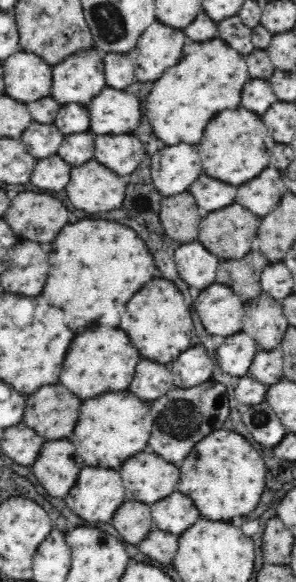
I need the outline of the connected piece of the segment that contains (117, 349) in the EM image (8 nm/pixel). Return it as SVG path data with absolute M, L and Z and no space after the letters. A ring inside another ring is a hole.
M97 326L95 330L83 332L73 338L71 350L67 350L67 358L61 372L61 382L79 398L95 398L97 394L111 392L111 390L125 390L129 388L135 366L139 364L141 354L129 342L127 334L111 326Z

